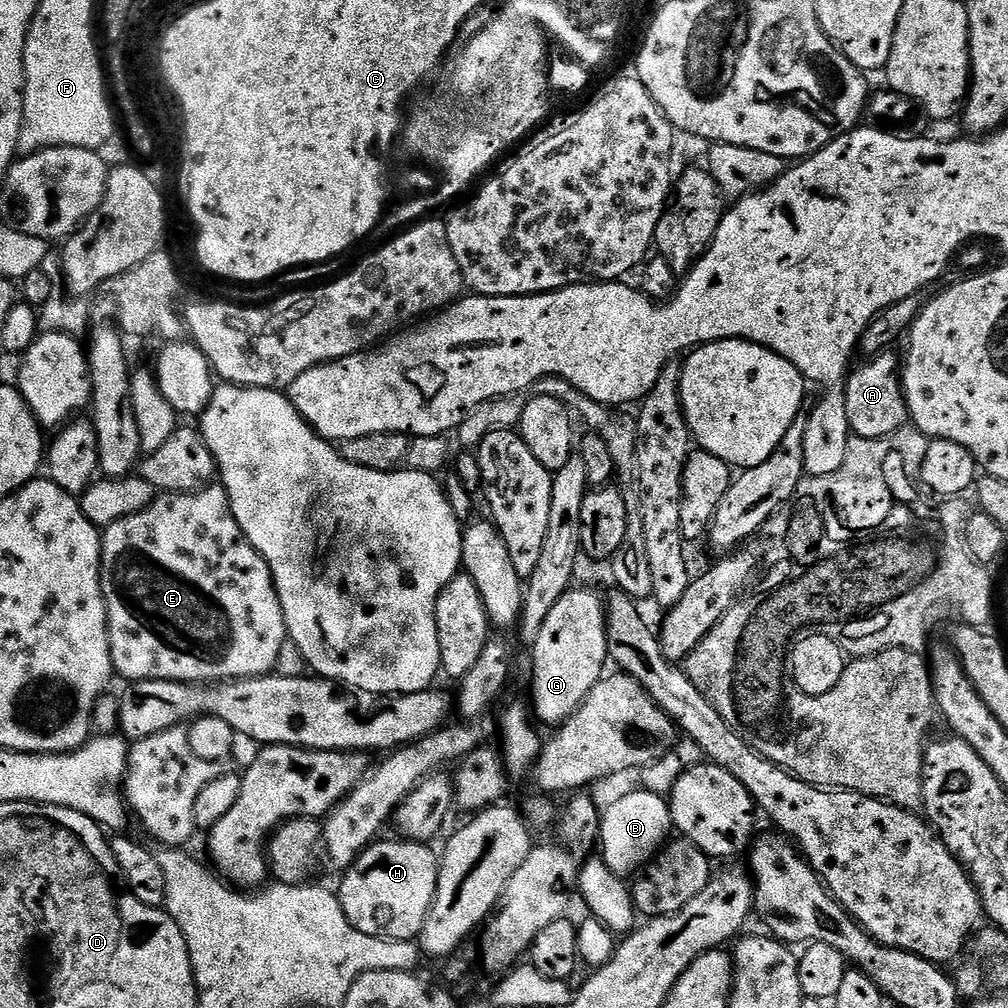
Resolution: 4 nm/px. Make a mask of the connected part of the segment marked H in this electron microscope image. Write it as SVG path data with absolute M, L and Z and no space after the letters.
M395 839L388 840L385 844L373 843L346 869L343 873L344 881L341 882L340 888L338 887L340 905L346 918L350 918L350 926L362 930L362 934L387 940L416 940L426 922L436 893L440 865L437 853L432 853L427 843Z

